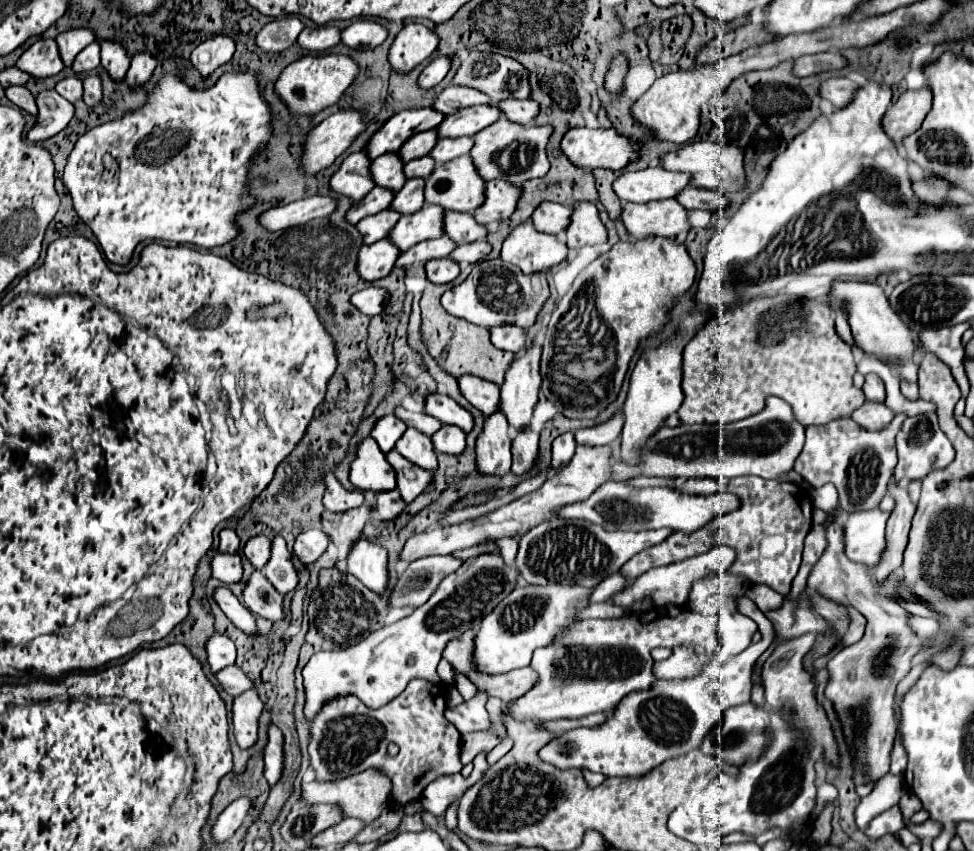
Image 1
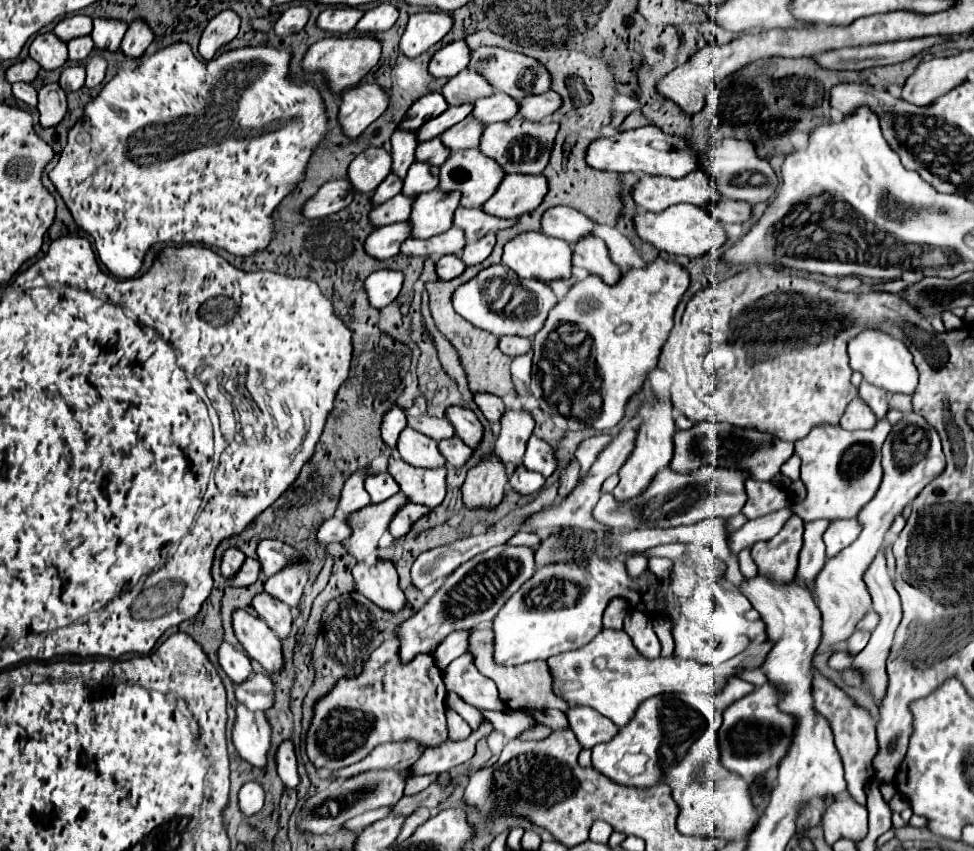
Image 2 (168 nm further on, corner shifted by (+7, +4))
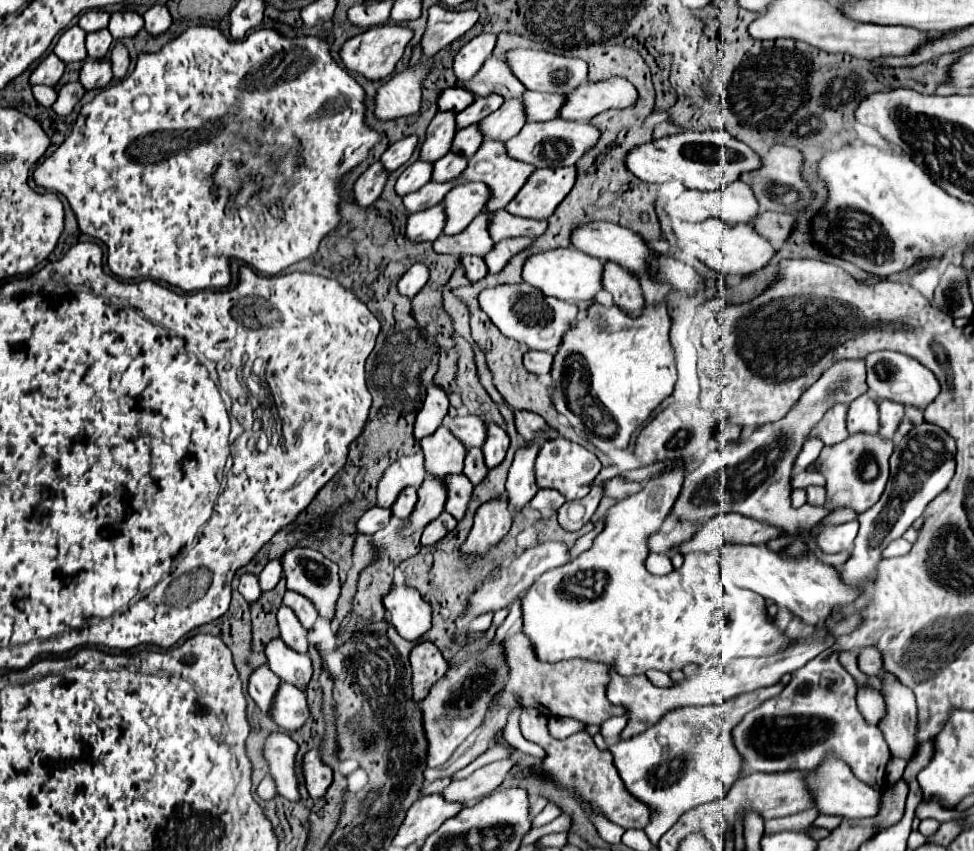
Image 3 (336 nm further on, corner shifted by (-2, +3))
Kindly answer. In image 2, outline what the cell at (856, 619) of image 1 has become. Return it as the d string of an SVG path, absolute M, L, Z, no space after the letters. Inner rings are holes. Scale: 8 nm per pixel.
M856 630L856 632L848 638L848 642L846 642L846 650L848 650L848 654L850 654L850 656L856 656L858 652L862 652L868 640L870 640L870 632Z

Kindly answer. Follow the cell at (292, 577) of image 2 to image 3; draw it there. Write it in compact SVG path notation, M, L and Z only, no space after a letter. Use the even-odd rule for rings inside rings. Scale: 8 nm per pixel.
M287 589L285 597L283 597L283 603L297 613L297 617L299 617L299 621L301 621L301 625L305 629L311 629L311 625L315 623L315 619L317 619L319 613L317 613L317 609L313 607L313 603L305 595L299 595L299 593L293 593L293 591Z

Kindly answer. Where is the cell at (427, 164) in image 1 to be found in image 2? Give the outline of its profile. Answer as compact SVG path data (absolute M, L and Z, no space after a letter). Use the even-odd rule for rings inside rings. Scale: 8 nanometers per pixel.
M440 136L422 142L422 144L418 146L418 150L416 150L416 160L418 160L418 162L428 162L428 164L434 164L434 166L444 164L444 160L446 160L448 156L450 156L450 150L444 148Z

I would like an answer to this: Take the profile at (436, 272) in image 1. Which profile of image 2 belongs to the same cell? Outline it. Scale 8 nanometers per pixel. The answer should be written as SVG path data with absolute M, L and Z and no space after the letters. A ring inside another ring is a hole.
M444 256L436 264L436 272L442 280L452 280L466 270L466 264L458 256Z

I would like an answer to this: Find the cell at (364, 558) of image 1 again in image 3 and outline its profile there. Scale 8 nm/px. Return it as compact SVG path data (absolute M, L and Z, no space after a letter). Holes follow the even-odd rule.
M393 583L383 597L383 605L387 621L409 641L415 641L431 627L431 607L409 585Z

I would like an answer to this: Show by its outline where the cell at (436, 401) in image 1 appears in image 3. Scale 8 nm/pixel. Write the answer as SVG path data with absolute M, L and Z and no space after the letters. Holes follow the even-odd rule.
M487 423L487 431L485 431L485 443L483 443L483 455L485 455L485 463L487 467L495 467L503 461L505 451L509 447L509 437L507 433L495 425L495 423Z

